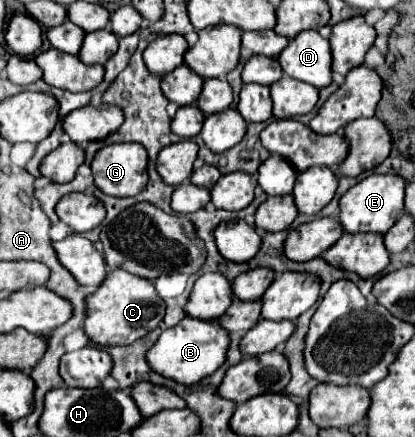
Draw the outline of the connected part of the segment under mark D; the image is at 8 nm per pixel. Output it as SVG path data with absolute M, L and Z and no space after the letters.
M303 31L291 39L291 45L279 55L279 63L285 75L315 85L317 89L333 81L329 41L317 31Z

